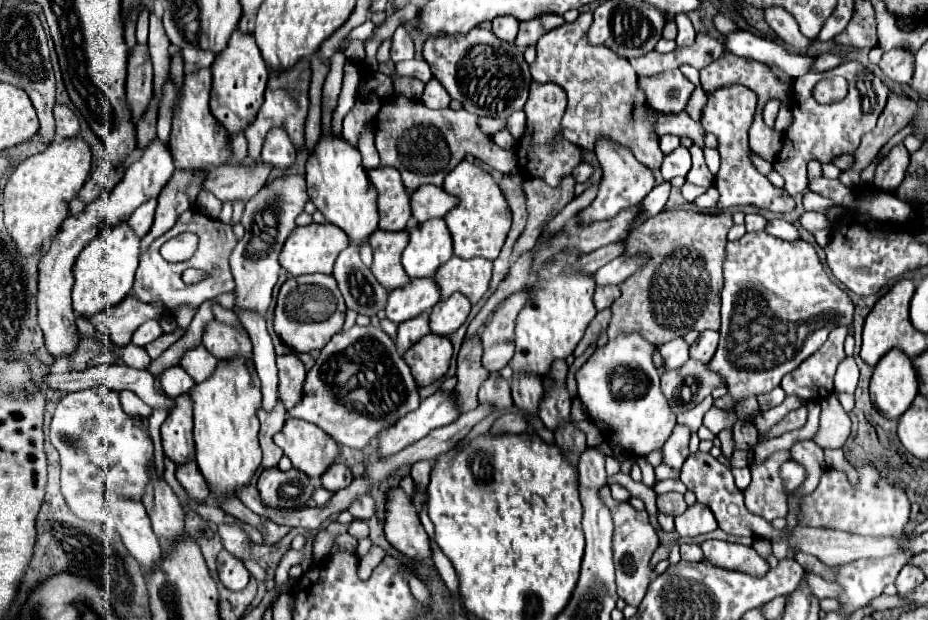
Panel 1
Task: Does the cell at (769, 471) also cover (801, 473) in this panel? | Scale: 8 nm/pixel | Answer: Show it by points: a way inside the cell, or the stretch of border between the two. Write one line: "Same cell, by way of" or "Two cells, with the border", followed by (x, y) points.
Two cells, with the border (790, 501), (788, 497), (784, 495), (784, 486), (781, 484), (780, 481), (779, 470), (780, 467), (786, 461), (792, 459)

